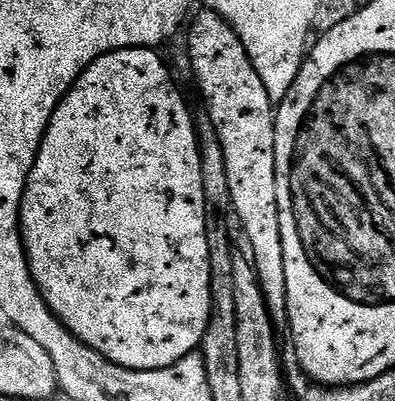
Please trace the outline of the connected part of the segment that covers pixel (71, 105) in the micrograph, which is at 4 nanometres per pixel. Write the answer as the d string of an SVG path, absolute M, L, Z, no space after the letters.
M152 48L112 50L98 60L94 60L94 64L90 64L81 72L80 79L65 92L63 100L60 101L58 108L52 114L52 119L44 133L44 139L40 145L36 162L32 165L30 176L23 183L20 200L20 237L24 240L24 255L28 257L28 267L32 273L32 278L36 281L36 287L40 289L40 295L44 298L44 303L52 309L56 319L77 340L86 343L91 350L96 350L106 360L131 370L161 370L178 360L182 360L187 354L193 353L199 347L202 336L206 332L206 324L210 320L210 308L212 307L212 297L210 296L210 251L206 248L206 204L202 197L202 164L200 163L200 145L196 142L194 114L191 109L188 111L188 106L184 103L184 98L180 95L180 90L176 87L176 82L172 79L172 74L168 71L167 64L156 53L157 51Z

